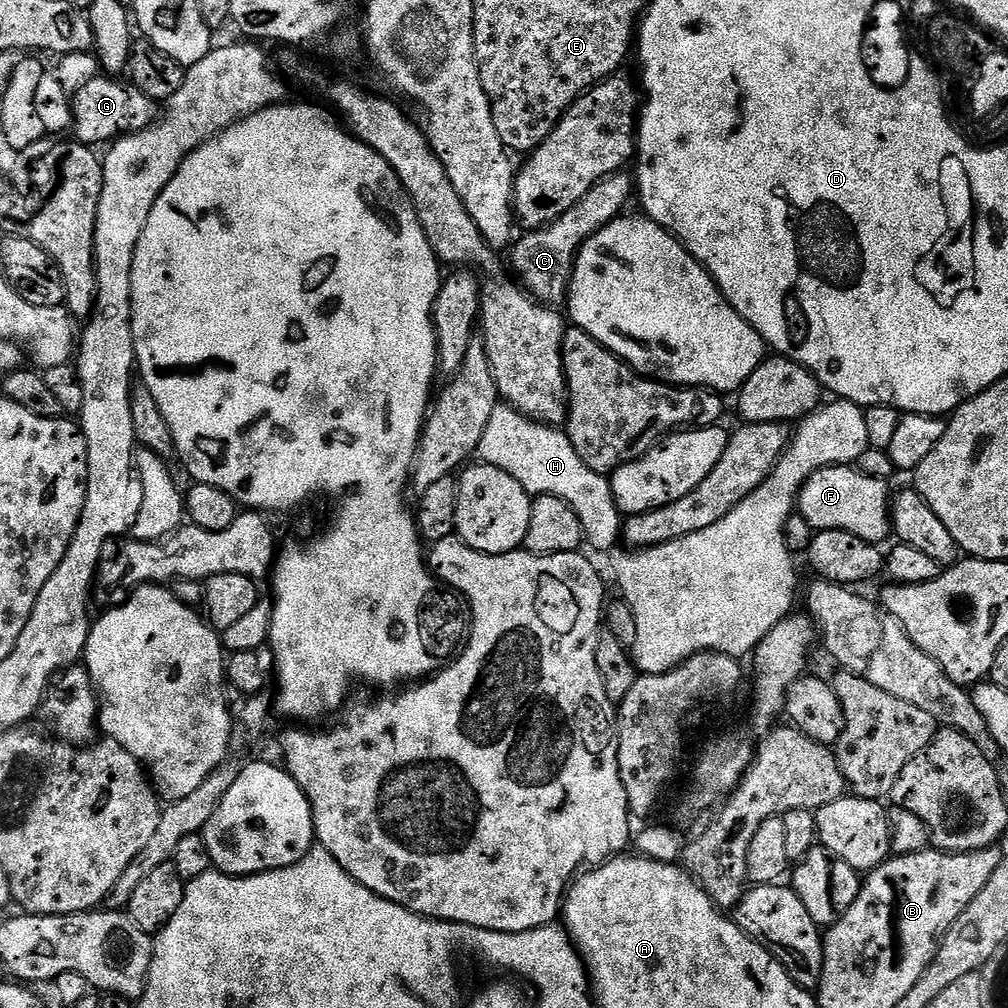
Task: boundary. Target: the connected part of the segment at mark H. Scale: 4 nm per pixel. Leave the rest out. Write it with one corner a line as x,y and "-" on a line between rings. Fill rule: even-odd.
507,402
496,405
490,423
478,442
476,456
498,470
506,470
529,496
557,496
578,514
584,539
600,552
608,552
622,540
625,517
612,493
612,481
603,472
595,472
586,464
570,442
567,431
550,424
541,424
524,416

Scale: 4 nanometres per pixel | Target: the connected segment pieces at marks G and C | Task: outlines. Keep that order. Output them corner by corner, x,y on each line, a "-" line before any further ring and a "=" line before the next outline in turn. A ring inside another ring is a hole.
99,74
90,79
90,82
78,89
71,99
75,139
89,146
104,143
107,145
119,140
121,136
128,135
129,132
146,130
146,126
158,119
157,101
152,100
135,84
123,84
120,78
113,78
108,74
=
621,170
613,176
604,177
593,188
586,190
586,198
582,198
578,206
570,206
570,210
566,210
562,218
545,228
525,231
525,236
521,240
519,237
511,249
512,264
516,267
515,275
519,283
545,305
559,305
559,300
561,303
565,299
572,278
572,266
580,248
595,232
605,228
611,220
617,219
627,209
624,207
631,196
633,199
633,177
627,171

